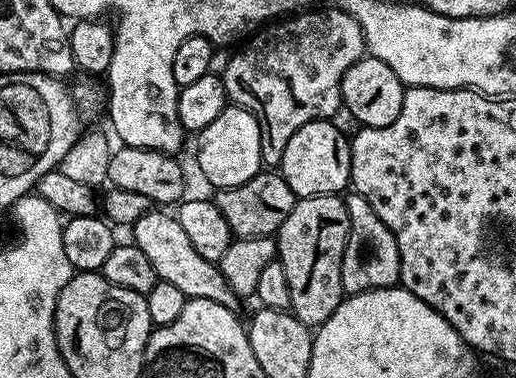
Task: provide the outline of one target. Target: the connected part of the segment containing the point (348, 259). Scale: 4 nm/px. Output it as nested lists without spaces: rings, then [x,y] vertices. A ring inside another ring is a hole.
[[[352,193],[344,199],[346,213],[350,217],[350,233],[342,257],[342,285],[348,295],[357,295],[370,289],[386,289],[397,286],[400,282],[400,254],[396,235],[370,209],[366,197]]]

